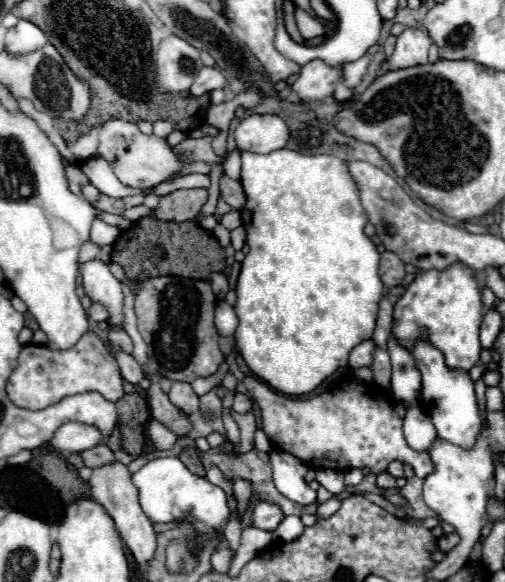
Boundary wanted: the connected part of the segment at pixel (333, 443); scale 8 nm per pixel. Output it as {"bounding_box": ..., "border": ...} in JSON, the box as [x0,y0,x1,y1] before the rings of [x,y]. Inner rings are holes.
{"bounding_box":[244,378,434,478],"border":[[[244,378],[248,394],[258,402],[262,410],[262,426],[270,442],[306,464],[310,468],[332,468],[346,472],[350,468],[368,468],[372,474],[380,474],[390,462],[400,460],[416,470],[418,478],[426,478],[434,472],[434,464],[428,452],[410,448],[404,440],[402,418],[394,412],[386,396],[372,396],[362,382],[350,380],[332,392],[308,400],[290,400],[284,394],[270,390],[256,378]]]}

